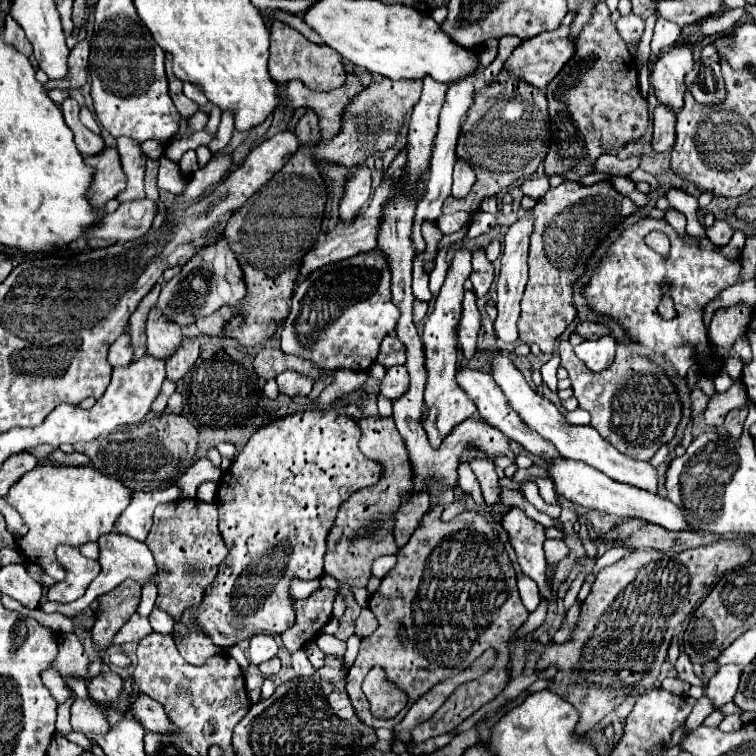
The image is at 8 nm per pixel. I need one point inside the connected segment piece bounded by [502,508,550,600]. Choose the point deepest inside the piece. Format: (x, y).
(527, 536)

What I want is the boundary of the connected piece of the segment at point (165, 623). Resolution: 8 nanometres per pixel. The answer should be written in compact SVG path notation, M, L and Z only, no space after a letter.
M156 608L156 610L150 614L150 624L152 624L152 628L154 628L156 632L168 634L168 636L174 638L174 620L172 620L164 610L158 610L158 608Z

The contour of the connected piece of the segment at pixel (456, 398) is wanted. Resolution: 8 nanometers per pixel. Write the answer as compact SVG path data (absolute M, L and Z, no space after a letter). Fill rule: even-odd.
M458 248L454 252L454 258L450 262L446 280L442 284L440 296L434 302L434 310L428 316L426 324L424 324L424 358L426 358L426 374L428 374L428 382L426 382L426 392L424 392L424 400L426 400L426 408L428 408L428 416L422 422L430 444L436 448L442 444L444 436L448 436L448 432L452 432L452 428L456 428L456 424L464 422L466 418L470 418L476 412L476 404L474 400L470 400L470 396L456 384L456 326L458 320L462 316L462 296L464 296L464 282L470 278L472 272L472 264L470 264L472 252L468 248Z

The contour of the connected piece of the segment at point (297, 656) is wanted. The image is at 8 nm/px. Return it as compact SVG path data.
M300 648L300 652L294 652L292 654L292 668L294 668L294 672L298 676L312 676L316 672L314 666L310 664L308 656L306 656L306 650L308 648Z

